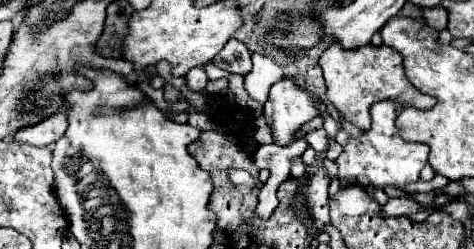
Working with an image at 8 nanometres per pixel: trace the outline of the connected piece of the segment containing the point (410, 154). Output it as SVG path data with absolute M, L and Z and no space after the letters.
M381 100L371 106L373 124L367 132L359 136L359 140L347 142L341 156L335 160L339 164L339 178L355 182L359 176L367 176L371 186L375 188L403 188L405 184L417 182L421 170L427 164L429 146L421 142L405 142L395 126L395 102Z

